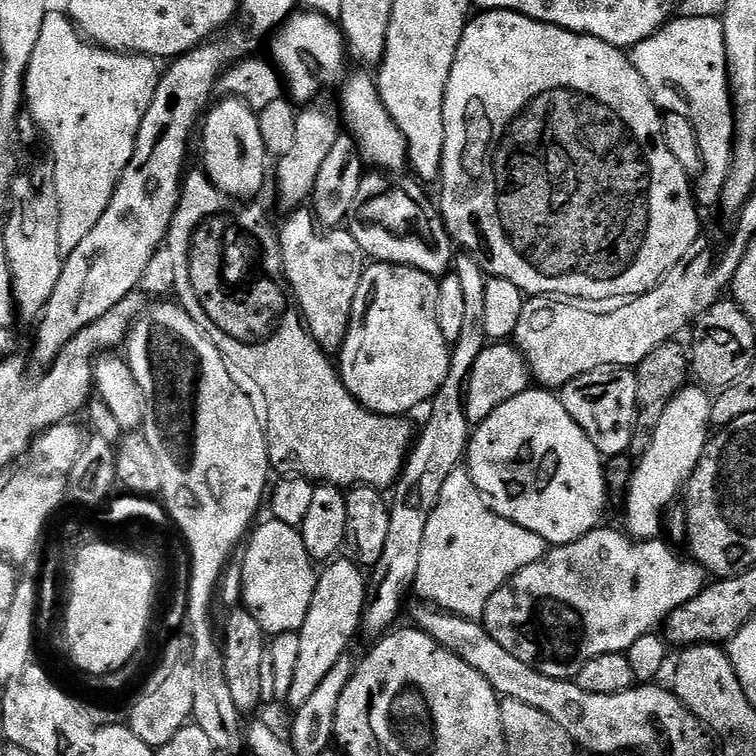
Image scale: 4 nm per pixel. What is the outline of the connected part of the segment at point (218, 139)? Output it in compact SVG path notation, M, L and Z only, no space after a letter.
M235 98L218 100L207 109L202 120L202 132L204 128L204 137L200 140L200 148L204 151L202 170L208 175L210 182L218 186L218 190L248 202L259 197L256 195L263 190L268 176L270 180L270 153L262 138L260 117L245 100Z

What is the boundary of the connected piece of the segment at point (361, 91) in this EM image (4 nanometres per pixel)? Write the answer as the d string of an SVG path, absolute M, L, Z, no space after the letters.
M364 72L350 77L345 82L344 89L340 92L340 106L344 110L344 116L342 112L343 127L346 129L347 135L351 136L360 145L360 154L369 165L380 170L400 170L408 164L408 143L406 138L384 105L377 81L373 77L371 80Z

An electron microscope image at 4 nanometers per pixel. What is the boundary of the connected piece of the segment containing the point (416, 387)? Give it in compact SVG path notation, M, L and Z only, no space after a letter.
M372 262L365 267L362 274L362 282L358 286L358 294L354 298L354 310L352 311L352 321L348 327L348 333L344 339L344 345L338 353L338 371L340 381L350 390L354 397L363 408L369 408L372 412L377 412L383 416L404 416L411 408L416 408L419 404L427 405L432 397L446 382L446 374L450 370L450 341L442 334L442 326L438 324L438 298L440 297L440 280L435 276L426 274L417 268L404 268L400 264L382 264Z

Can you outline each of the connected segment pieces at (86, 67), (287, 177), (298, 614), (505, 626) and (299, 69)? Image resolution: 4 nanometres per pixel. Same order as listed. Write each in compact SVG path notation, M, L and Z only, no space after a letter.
M49 11L47 18L42 22L42 34L38 34L38 43L34 45L34 54L30 54L30 66L26 77L26 108L27 111L28 108L32 111L29 112L31 119L36 121L39 131L46 137L46 143L52 154L52 165L56 167L56 189L60 203L58 246L61 253L67 254L78 250L78 242L83 242L86 239L86 234L90 234L90 230L94 230L94 226L98 226L98 218L102 218L102 214L106 214L106 206L110 206L110 198L114 198L114 190L122 178L122 170L126 170L126 166L134 154L134 146L138 138L138 130L142 126L142 118L156 93L156 87L162 75L161 69L159 67L156 69L156 64L157 61L151 56L112 52L109 48L101 48L91 40L84 39L76 25L68 19L63 11Z
M316 106L305 107L301 111L305 112L295 117L290 150L286 150L286 154L274 164L275 179L276 176L280 179L280 208L284 214L294 212L311 201L314 182L318 182L318 174L322 171L322 161L326 154L330 154L330 146L334 146L342 135L342 124L337 113L335 116L324 108L312 107Z
M268 518L268 521L264 525L262 524L251 533L250 541L246 546L248 550L242 561L243 607L247 608L252 616L258 618L260 625L264 627L264 631L269 637L280 636L283 632L299 632L301 626L306 622L306 614L310 614L310 606L314 602L314 590L318 579L317 565L306 550L306 542L302 542L299 528L286 526L286 522L275 518Z
M601 526L574 542L549 547L547 554L541 560L534 562L530 566L526 566L522 570L518 570L518 574L511 576L498 590L498 594L494 594L494 598L490 598L482 621L484 629L498 643L506 646L506 650L510 650L510 654L514 654L514 658L518 658L518 662L532 664L534 670L538 670L550 678L575 681L576 675L580 673L582 666L586 666L586 662L590 662L590 658L598 658L602 654L614 654L615 652L627 653L628 648L634 646L634 642L638 642L638 638L642 638L647 632L659 629L662 621L671 612L678 610L678 606L690 602L690 598L694 598L704 591L706 587L706 573L704 569L696 563L695 559L687 558L688 560L680 561L672 553L671 546L673 547L673 545L671 543L668 543L669 545L663 544L662 541L663 539L660 538L635 541L623 531L617 530L615 532L612 528Z
M300 10L289 16L276 29L271 40L271 63L278 69L283 83L286 85L287 95L297 105L300 103L300 106L304 106L315 101L312 99L320 92L320 84L316 80L343 78L346 41L343 31L335 19L329 19L320 12Z

